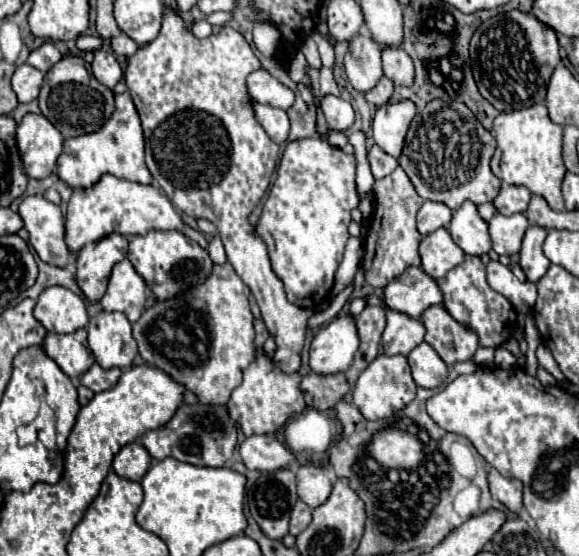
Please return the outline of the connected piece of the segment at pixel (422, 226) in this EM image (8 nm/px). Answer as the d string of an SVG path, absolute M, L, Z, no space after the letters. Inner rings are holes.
M425 201L417 213L417 229L421 235L429 235L439 227L447 227L451 221L451 209L443 203Z

